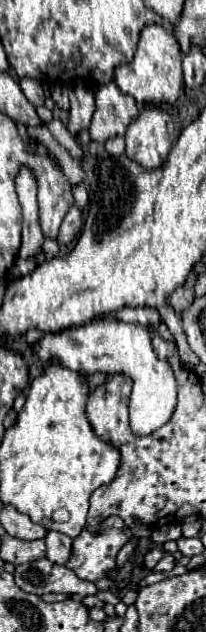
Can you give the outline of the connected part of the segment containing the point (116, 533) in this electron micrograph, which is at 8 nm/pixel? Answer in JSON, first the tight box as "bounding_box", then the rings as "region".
{"bounding_box":[67,517,129,581],"region":[[[109,517],[103,521],[97,535],[85,529],[81,531],[73,541],[73,555],[67,561],[67,567],[81,579],[97,581],[105,577],[107,571],[115,569],[115,557],[125,541],[129,541],[129,529],[119,517]]]}

